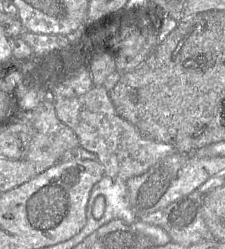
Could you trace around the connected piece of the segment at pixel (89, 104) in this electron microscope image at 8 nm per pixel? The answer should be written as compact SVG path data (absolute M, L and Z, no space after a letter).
M93 86L81 96L55 99L54 107L57 117L75 132L80 146L97 155L105 175L111 178L127 181L140 176L176 151L171 144L142 135L134 125L122 118L104 86Z

